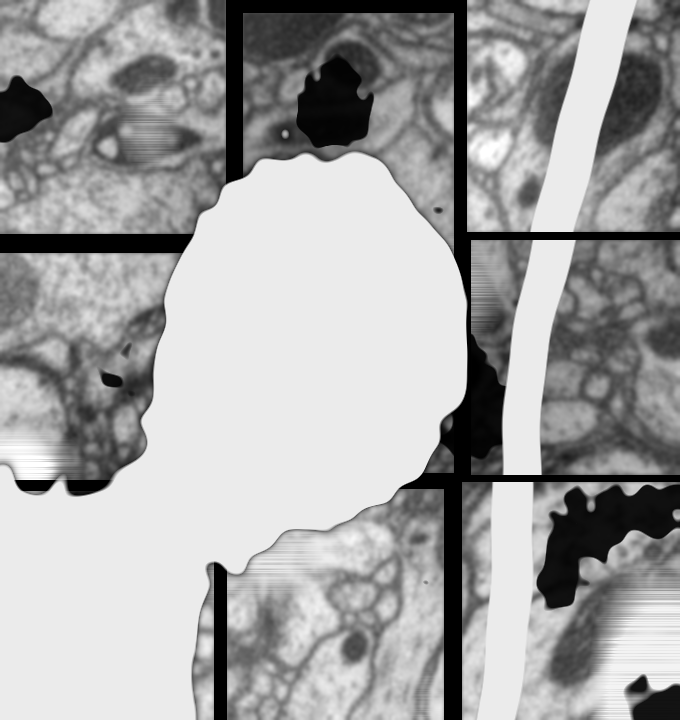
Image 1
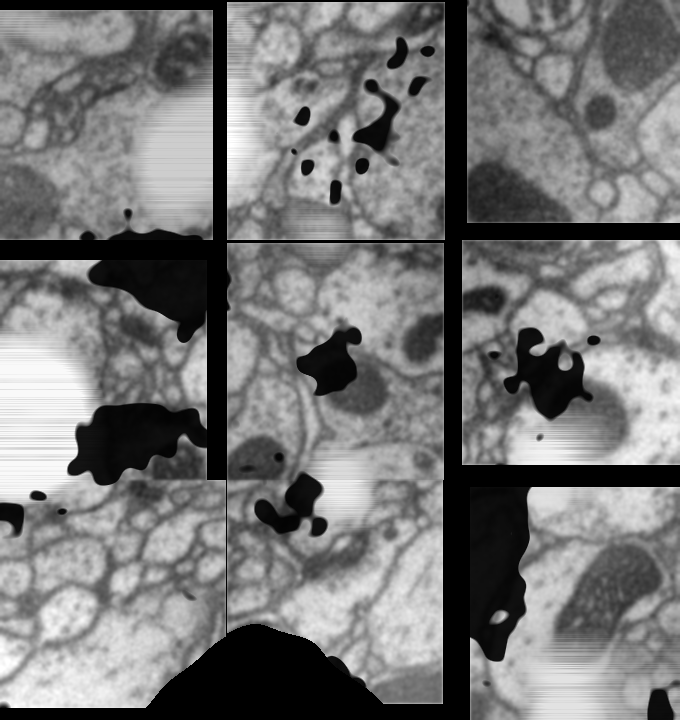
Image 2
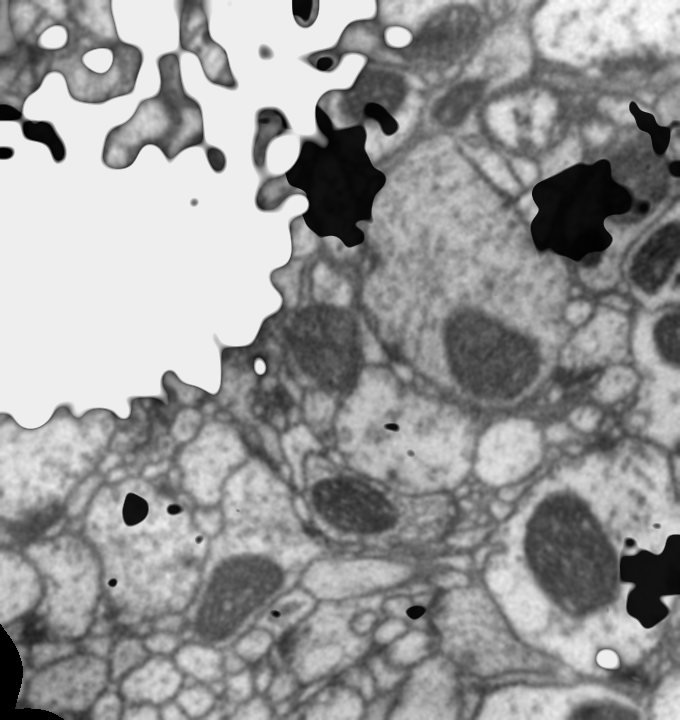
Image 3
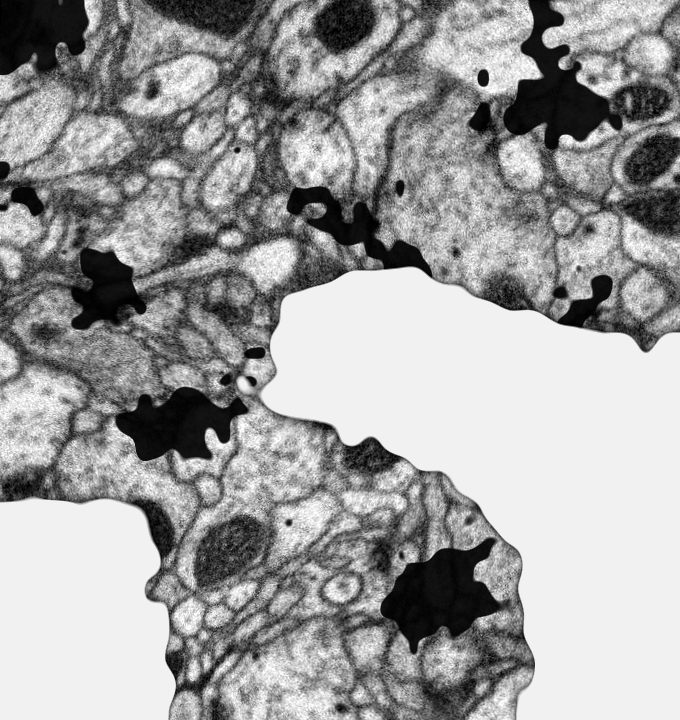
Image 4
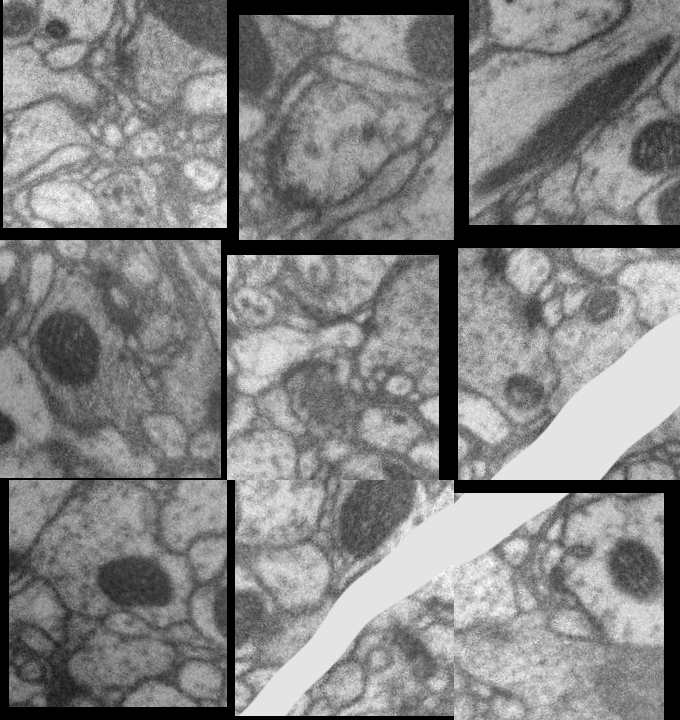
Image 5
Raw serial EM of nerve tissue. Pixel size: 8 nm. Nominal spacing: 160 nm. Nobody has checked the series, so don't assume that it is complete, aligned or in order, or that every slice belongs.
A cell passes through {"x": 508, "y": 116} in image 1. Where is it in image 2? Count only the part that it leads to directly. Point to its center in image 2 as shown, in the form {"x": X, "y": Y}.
{"x": 574, "y": 39}

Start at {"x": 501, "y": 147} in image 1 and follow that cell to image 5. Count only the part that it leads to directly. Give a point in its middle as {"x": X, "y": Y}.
{"x": 529, "y": 270}

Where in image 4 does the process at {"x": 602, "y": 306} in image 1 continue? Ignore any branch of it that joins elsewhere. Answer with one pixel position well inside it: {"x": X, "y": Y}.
{"x": 592, "y": 267}

